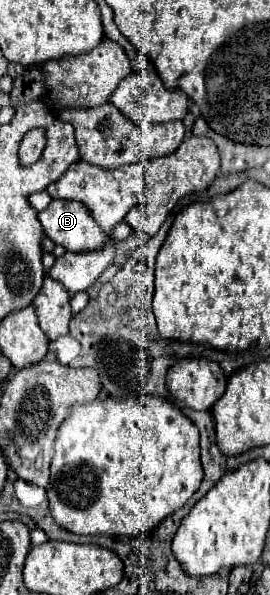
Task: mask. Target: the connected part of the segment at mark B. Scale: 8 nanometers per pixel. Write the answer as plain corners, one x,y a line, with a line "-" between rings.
51,201
49,207
39,213
39,223
55,245
63,245
73,253
95,251
107,243
107,233
99,229
87,207
79,201

